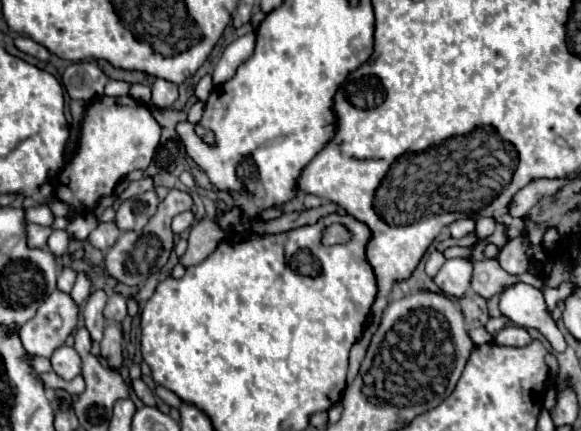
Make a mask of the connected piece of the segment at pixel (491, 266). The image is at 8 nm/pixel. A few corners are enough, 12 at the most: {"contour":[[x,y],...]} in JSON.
{"contour":[[496,259],[476,261],[470,289],[484,299],[516,281],[540,289],[542,279],[524,273],[512,277]]}

